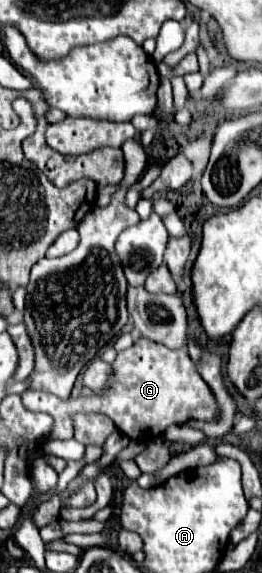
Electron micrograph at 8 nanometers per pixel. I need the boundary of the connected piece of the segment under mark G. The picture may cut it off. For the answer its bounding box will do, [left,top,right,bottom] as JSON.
[20,337,218,441]

